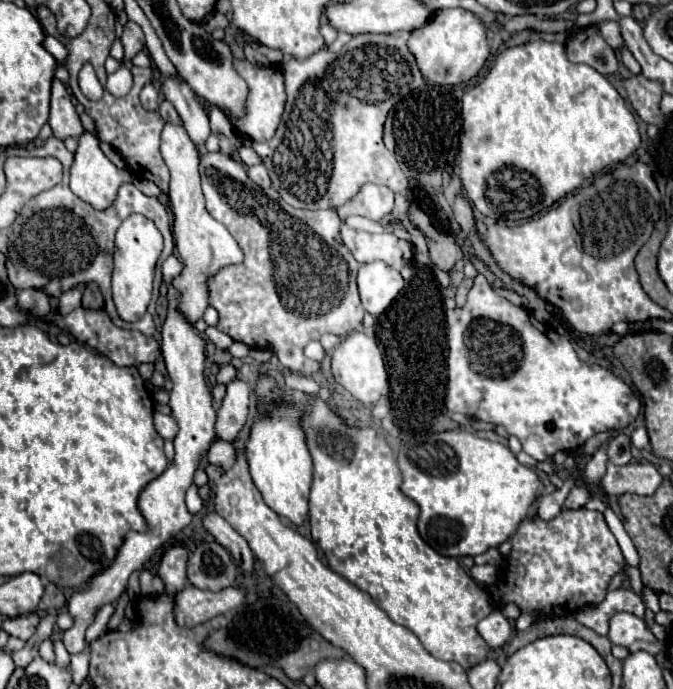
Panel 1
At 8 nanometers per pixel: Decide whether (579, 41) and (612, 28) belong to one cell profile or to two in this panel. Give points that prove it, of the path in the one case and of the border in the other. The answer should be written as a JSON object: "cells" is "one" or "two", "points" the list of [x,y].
{"cells":"two","points":[[594,25],[596,27],[596,30],[598,31],[598,34],[613,49],[617,51]]}

